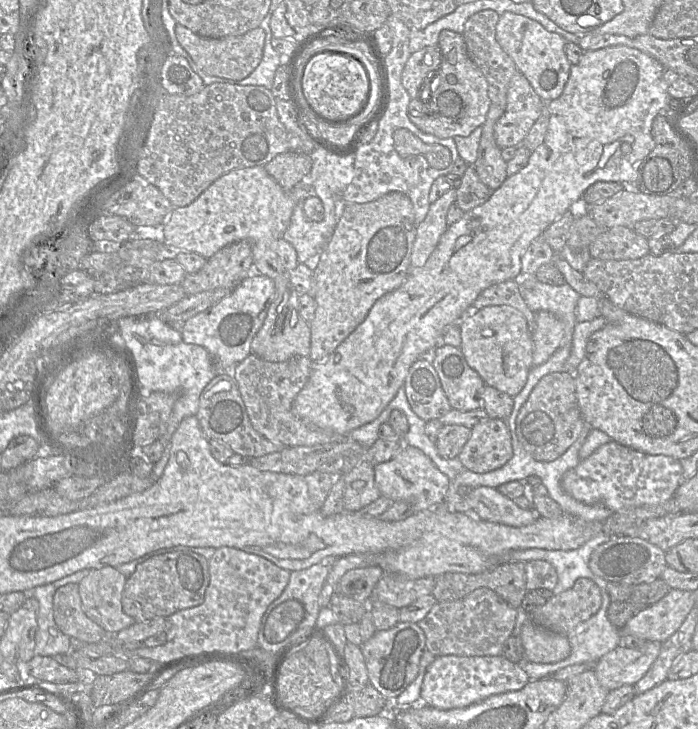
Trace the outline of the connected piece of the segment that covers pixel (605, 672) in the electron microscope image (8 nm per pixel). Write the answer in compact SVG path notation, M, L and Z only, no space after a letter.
M646 641L638 649L619 645L594 665L599 683L608 692L624 685L635 685L657 660L661 646L662 643L656 641Z

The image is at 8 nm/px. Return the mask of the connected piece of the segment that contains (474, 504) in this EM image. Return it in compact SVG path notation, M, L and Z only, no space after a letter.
M480 486L468 495L472 512L477 518L513 527L527 526L535 522L539 513L533 508L520 508L513 500L499 492L497 488Z

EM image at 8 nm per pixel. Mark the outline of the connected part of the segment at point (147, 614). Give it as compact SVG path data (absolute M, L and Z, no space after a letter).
M191 550L154 556L138 564L127 578L122 593L122 608L136 622L169 617L180 610L202 604L209 582L208 560Z

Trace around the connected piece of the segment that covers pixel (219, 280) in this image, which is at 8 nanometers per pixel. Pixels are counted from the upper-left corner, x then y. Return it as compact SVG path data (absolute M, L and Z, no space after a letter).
M239 241L219 250L197 273L186 274L181 285L186 295L216 288L234 289L253 271L252 246L248 241Z

